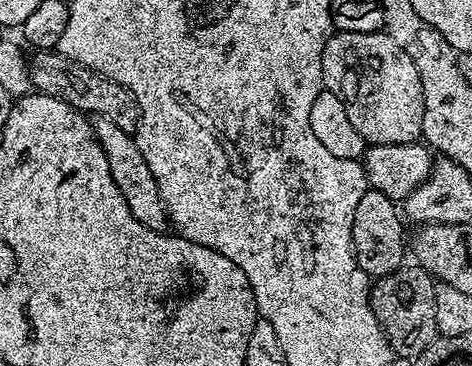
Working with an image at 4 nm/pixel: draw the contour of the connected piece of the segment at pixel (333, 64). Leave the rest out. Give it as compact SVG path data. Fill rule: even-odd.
M339 30L329 35L321 57L321 81L324 89L335 92L347 108L347 120L355 124L355 132L365 138L366 143L407 144L421 138L423 128L423 88L418 86L419 71L415 63L391 36L381 30L375 32L347 32Z

